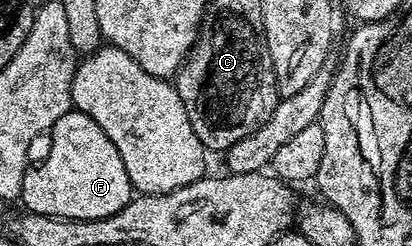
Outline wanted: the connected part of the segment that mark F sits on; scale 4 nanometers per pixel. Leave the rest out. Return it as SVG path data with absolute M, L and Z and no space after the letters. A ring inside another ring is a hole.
M75 108L69 110L53 124L51 138L48 155L24 172L19 201L25 202L31 213L52 214L55 218L105 218L132 201L134 191L126 164L122 164L122 156L118 156L118 148L114 148L110 136L106 136L90 116Z

